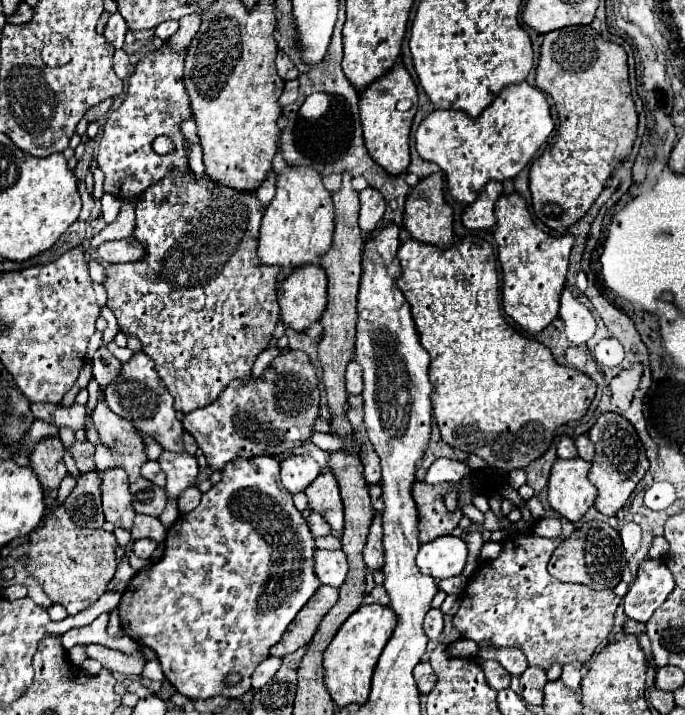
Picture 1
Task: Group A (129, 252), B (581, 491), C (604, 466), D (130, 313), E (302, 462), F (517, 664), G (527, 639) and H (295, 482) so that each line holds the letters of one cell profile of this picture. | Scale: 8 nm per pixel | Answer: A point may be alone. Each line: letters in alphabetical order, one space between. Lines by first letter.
A
B
C
D
E H
F
G

